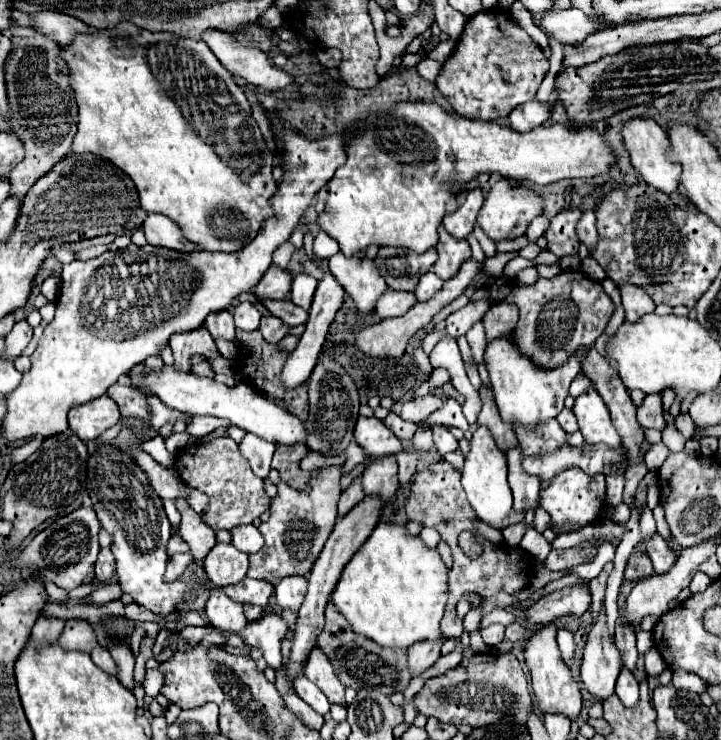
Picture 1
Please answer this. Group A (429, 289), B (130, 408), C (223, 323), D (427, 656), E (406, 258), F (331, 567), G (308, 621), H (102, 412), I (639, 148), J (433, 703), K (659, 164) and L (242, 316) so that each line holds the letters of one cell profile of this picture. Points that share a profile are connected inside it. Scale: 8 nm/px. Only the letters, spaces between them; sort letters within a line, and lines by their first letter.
A
B
C
D
E
F G
H
I K
J
L

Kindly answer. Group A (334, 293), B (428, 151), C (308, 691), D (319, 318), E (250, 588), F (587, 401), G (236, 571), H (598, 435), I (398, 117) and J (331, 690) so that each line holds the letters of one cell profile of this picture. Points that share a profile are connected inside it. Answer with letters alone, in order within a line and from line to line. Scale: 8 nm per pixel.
A D
B I
C
E
F H
G
J

